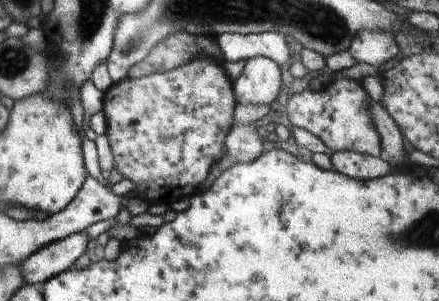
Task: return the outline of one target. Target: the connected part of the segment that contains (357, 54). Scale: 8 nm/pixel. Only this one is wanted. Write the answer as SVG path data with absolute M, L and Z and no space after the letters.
M360 31L352 39L349 51L357 62L379 67L396 56L400 51L398 46L390 33Z

